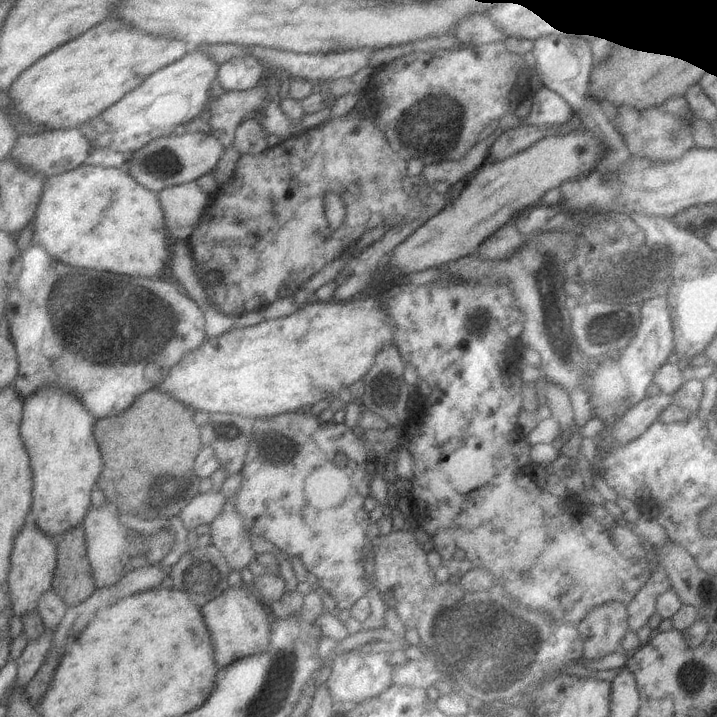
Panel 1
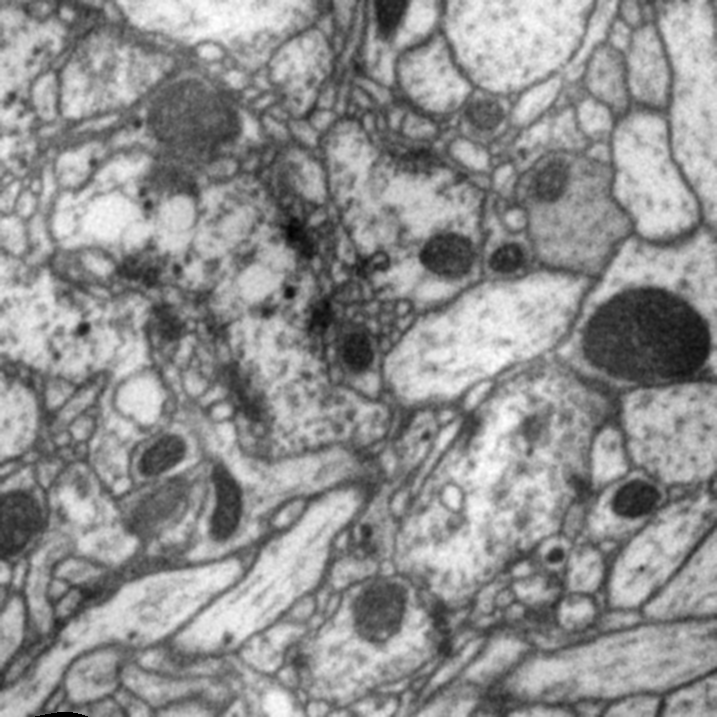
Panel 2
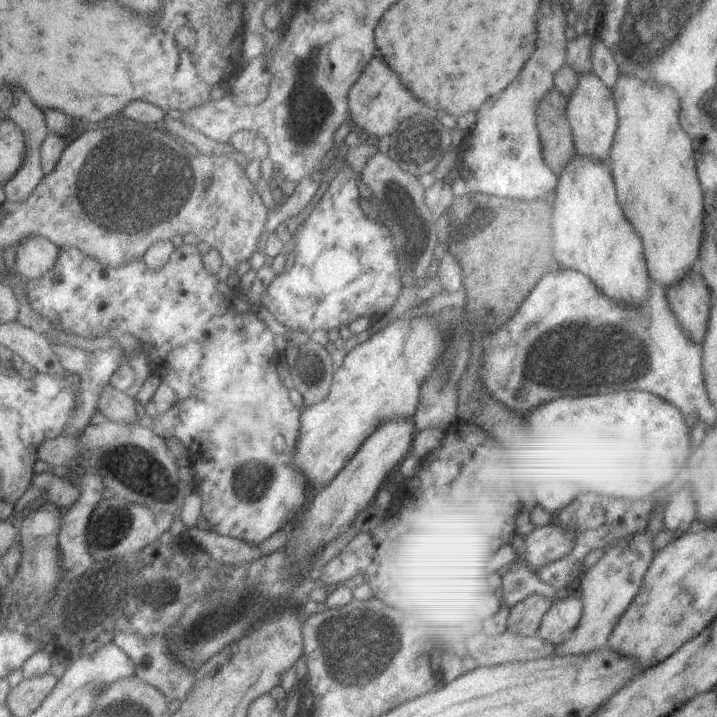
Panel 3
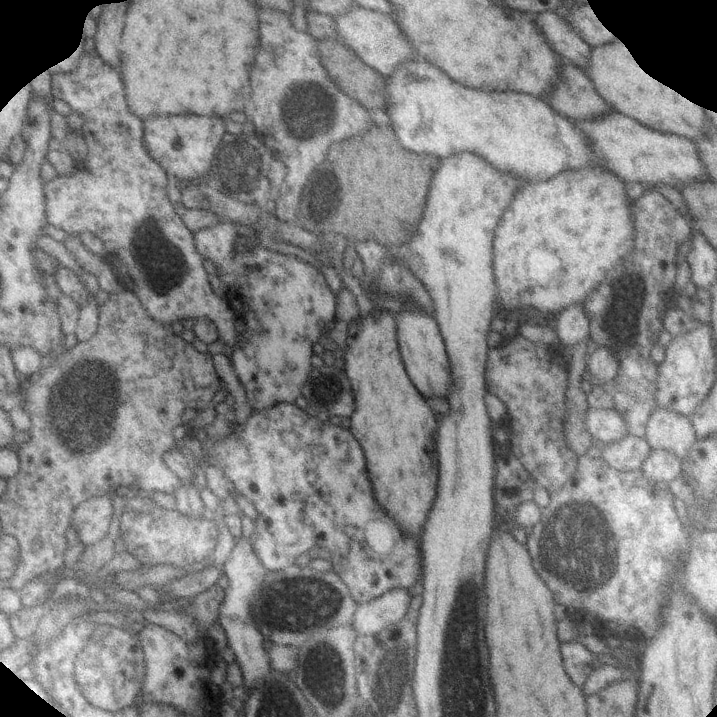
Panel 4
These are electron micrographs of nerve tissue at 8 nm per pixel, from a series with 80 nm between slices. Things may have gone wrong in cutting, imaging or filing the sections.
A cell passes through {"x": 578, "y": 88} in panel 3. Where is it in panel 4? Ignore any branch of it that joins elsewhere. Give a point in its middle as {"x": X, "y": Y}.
{"x": 374, "y": 37}

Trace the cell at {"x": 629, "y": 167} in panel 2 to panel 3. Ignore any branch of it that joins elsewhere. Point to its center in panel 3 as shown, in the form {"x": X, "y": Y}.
{"x": 590, "y": 235}

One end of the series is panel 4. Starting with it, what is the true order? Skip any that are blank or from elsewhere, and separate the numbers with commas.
4, 3, 1, 2

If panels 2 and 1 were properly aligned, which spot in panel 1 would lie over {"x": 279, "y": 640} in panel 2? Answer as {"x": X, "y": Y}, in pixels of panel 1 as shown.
{"x": 536, "y": 119}

